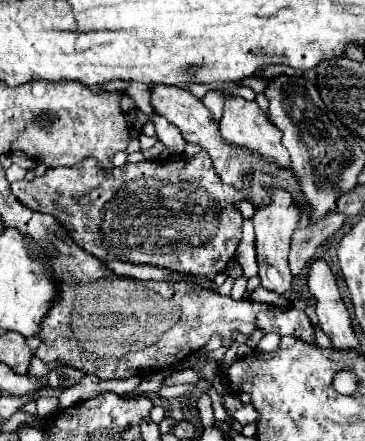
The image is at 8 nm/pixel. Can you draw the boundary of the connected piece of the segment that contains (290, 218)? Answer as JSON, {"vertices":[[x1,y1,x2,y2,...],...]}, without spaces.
{"vertices":[[279,189,279,193,271,193,271,203,259,205,255,215,253,215,261,285,269,291,279,293,279,295,283,295,291,287,293,275,291,275,289,265,287,265,287,253,291,247,291,233,295,231,299,219,301,219,299,205,295,205,295,201,291,201,291,195,283,193,283,189]]}

